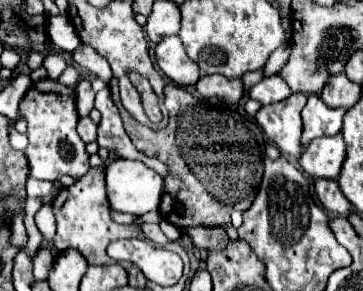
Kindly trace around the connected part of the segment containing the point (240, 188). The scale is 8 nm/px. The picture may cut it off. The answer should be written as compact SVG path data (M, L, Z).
M178 85L164 87L164 105L170 113L166 129L160 129L160 131L126 129L128 137L132 139L138 151L142 151L148 157L160 159L162 163L168 165L168 175L164 177L164 193L172 201L168 205L168 201L162 199L160 215L178 229L230 227L232 225L230 213L246 211L252 205L258 193L258 185L262 181L262 165L266 155L266 141L264 141L262 129L250 117L240 115L238 111L226 105L214 105L210 101L202 101Z

